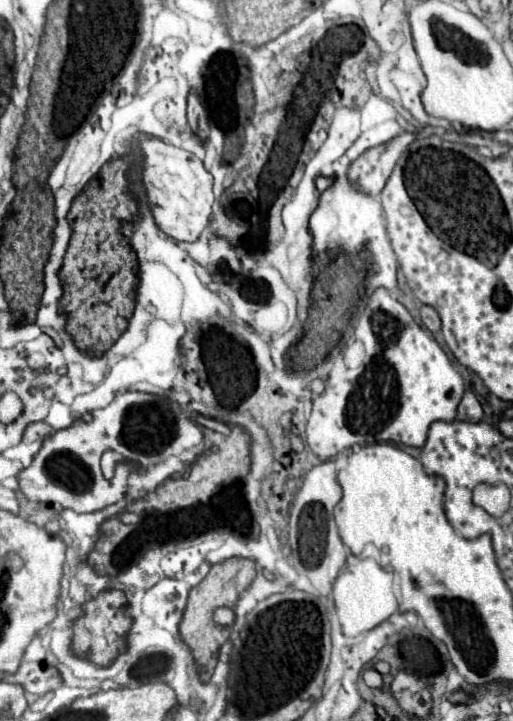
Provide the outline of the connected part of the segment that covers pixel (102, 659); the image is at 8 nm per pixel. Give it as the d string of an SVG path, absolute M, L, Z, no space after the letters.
M116 589L104 591L98 597L84 603L84 607L82 607L84 615L74 621L74 641L72 641L74 653L78 657L94 661L96 665L108 667L126 649L126 637L134 623L126 611L126 605L128 605L126 595Z

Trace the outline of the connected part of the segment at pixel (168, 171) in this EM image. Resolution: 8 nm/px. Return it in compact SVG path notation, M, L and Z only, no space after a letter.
M158 139L140 141L144 151L144 187L152 205L156 225L176 241L198 241L202 231L210 225L212 215L212 183L214 177L206 171L204 163L174 145L166 145Z

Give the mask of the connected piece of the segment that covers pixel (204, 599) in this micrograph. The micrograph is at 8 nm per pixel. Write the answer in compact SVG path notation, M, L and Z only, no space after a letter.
M230 557L230 559L226 559L226 561L218 563L218 565L212 565L208 577L190 591L188 605L184 609L184 617L182 617L182 623L180 623L180 635L190 645L190 649L194 651L194 659L202 667L202 679L204 681L208 681L212 669L218 663L218 655L216 653L218 653L220 645L232 633L232 627L216 625L212 621L212 615L214 615L214 611L218 607L234 607L236 601L238 601L238 597L242 595L244 589L250 587L250 583L254 581L254 577L256 577L256 565L254 565L252 559Z

